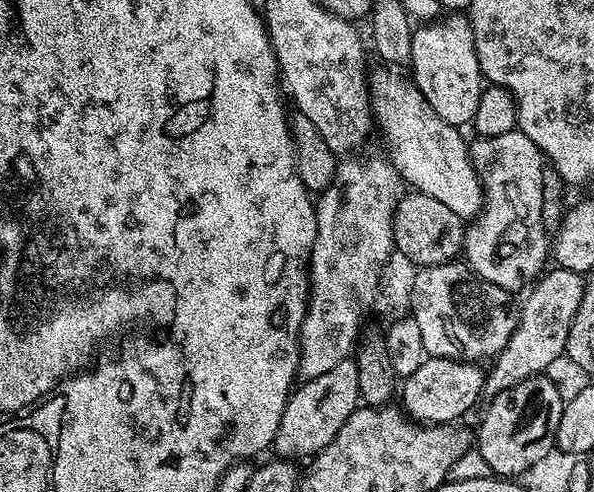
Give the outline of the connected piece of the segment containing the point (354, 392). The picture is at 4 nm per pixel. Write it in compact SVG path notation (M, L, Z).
M349 359L338 363L326 375L318 375L318 379L310 379L297 384L288 397L286 407L282 411L282 423L278 423L274 442L275 456L280 459L311 459L326 448L342 431L342 423L350 419L350 415L361 404L358 387L358 367L355 360Z

